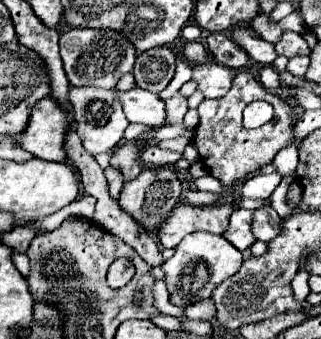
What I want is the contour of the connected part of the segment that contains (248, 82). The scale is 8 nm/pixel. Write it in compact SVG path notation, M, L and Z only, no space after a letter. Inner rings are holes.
M241 70L237 74L229 94L225 94L223 98L205 100L203 104L199 104L199 126L195 130L195 140L193 142L199 150L201 162L209 170L209 174L215 176L223 186L231 188L237 180L245 180L245 176L251 174L253 170L259 170L261 166L271 164L273 158L277 156L277 152L293 142L291 116L293 116L293 108L285 100L273 96L249 72ZM253 100L269 102L275 108L275 116L273 116L271 122L263 124L261 128L247 130L241 124L241 112ZM269 144L271 144L271 148L269 148ZM269 154L271 154L271 158L269 158Z

